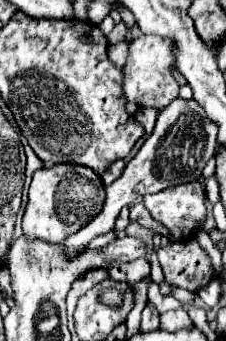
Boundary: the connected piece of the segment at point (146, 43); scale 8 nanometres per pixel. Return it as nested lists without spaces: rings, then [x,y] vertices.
[[[140,35],[130,43],[128,63],[124,67],[124,95],[128,101],[138,103],[140,107],[162,109],[178,97],[178,81],[172,75],[176,67],[176,45],[174,41],[158,35]]]

